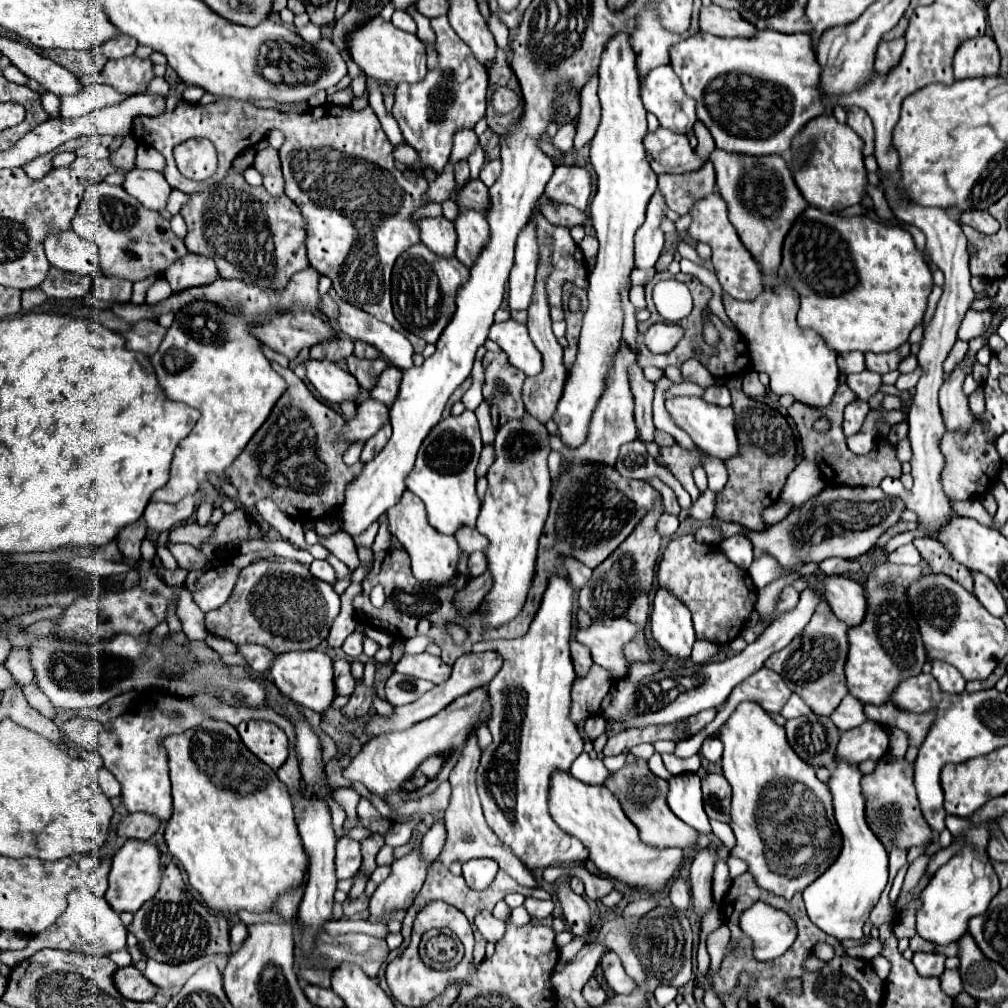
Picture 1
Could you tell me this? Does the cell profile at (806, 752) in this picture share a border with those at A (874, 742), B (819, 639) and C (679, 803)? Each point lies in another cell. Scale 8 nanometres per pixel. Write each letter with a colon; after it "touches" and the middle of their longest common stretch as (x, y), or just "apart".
A: touches (837, 744)
B: touches (819, 713)
C: apart

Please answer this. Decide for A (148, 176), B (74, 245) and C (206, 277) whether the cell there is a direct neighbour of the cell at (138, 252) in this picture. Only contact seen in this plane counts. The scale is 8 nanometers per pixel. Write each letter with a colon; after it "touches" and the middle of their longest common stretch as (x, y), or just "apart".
A: touches (139, 202)
B: touches (78, 235)
C: touches (173, 261)

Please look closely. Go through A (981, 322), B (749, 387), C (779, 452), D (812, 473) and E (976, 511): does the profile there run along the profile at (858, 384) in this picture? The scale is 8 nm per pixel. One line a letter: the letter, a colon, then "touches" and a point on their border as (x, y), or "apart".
A: apart
B: apart
C: apart
D: apart
E: apart

